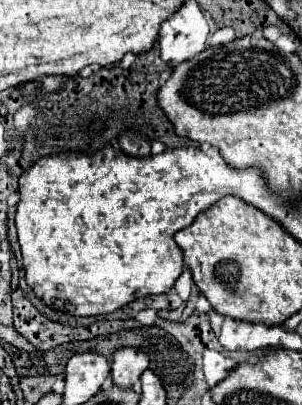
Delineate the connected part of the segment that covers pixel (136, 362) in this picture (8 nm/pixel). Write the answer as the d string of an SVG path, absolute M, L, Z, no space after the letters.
M123 347L113 355L113 365L111 365L113 383L117 387L133 387L147 367L149 367L149 357L143 351Z

